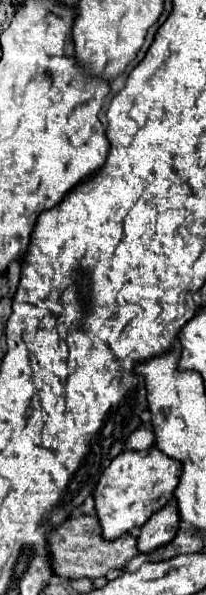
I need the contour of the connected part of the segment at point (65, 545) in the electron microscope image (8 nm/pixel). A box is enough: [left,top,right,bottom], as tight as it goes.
[47,511,137,579]

